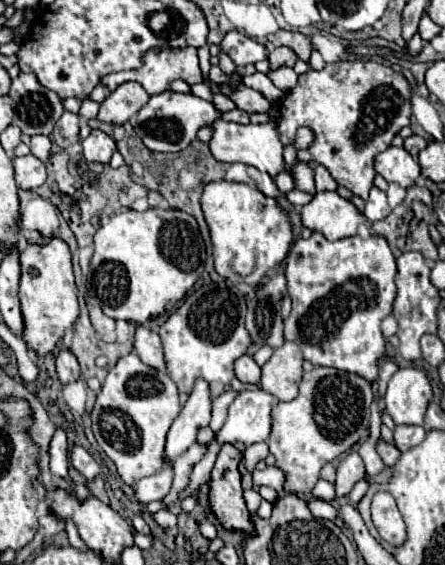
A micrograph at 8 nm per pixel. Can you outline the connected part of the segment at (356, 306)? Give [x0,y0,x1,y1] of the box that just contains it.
[284,233,396,381]

